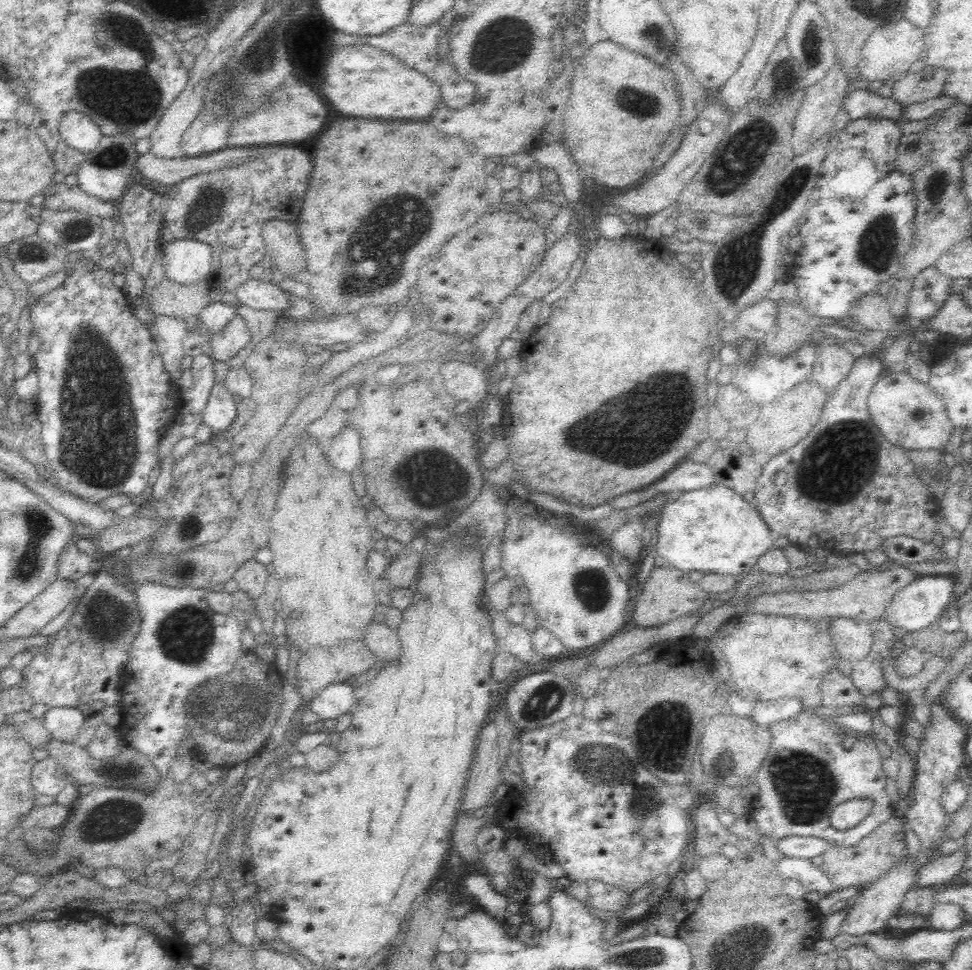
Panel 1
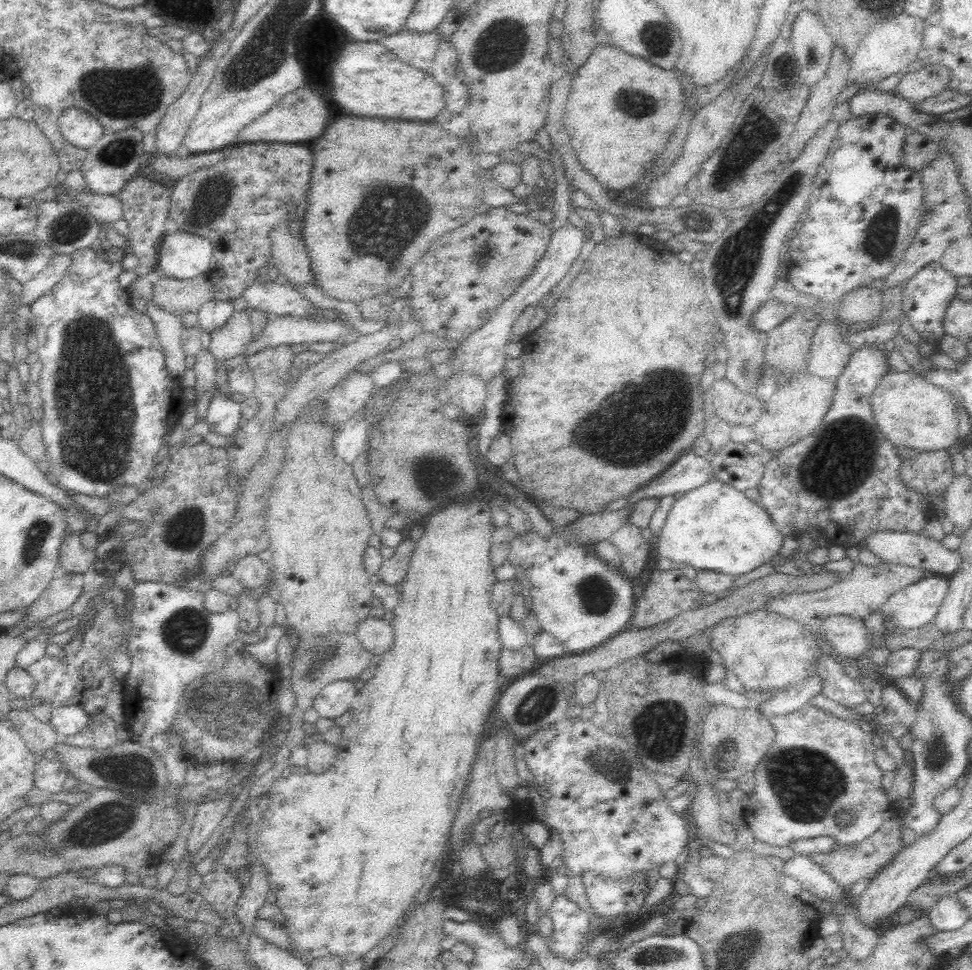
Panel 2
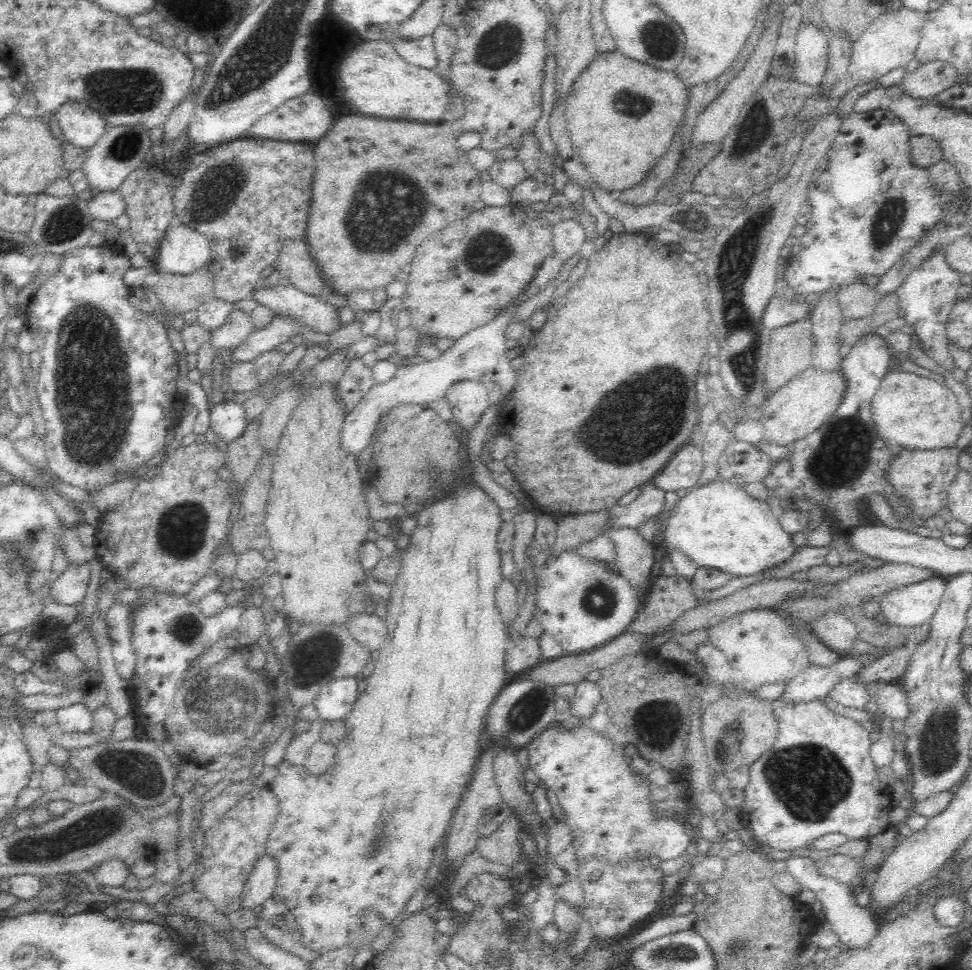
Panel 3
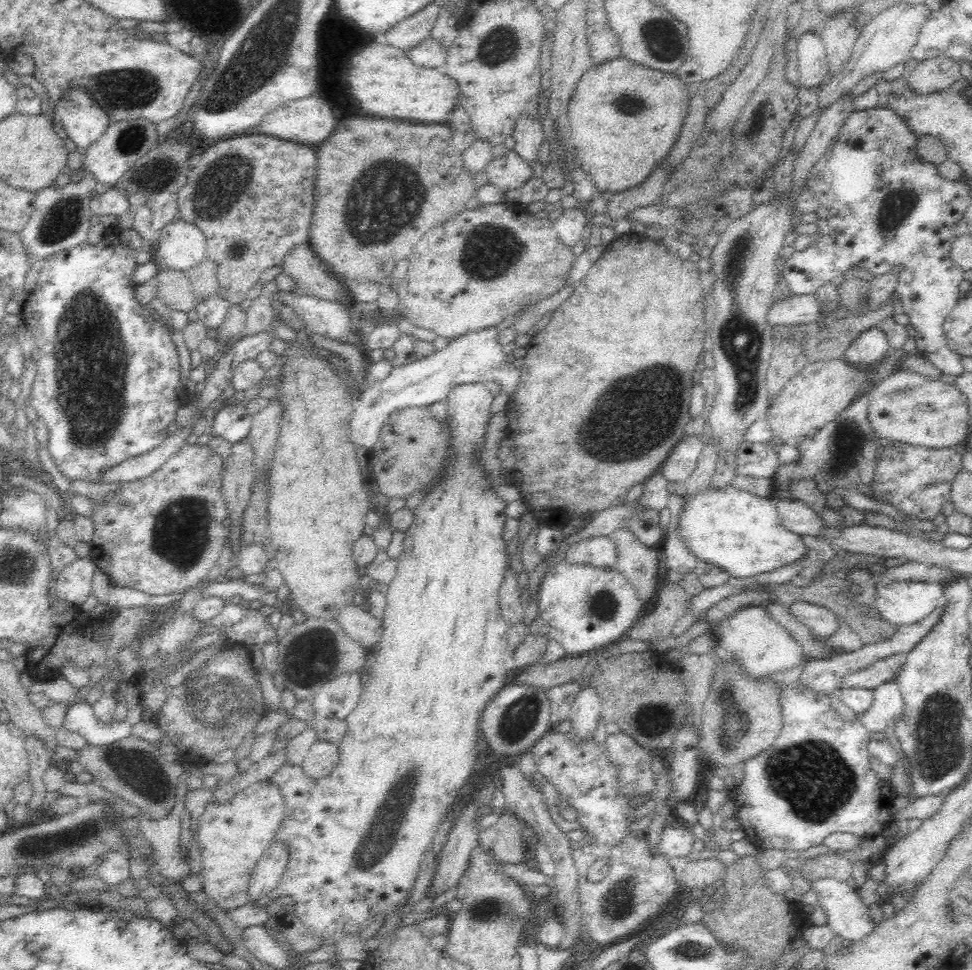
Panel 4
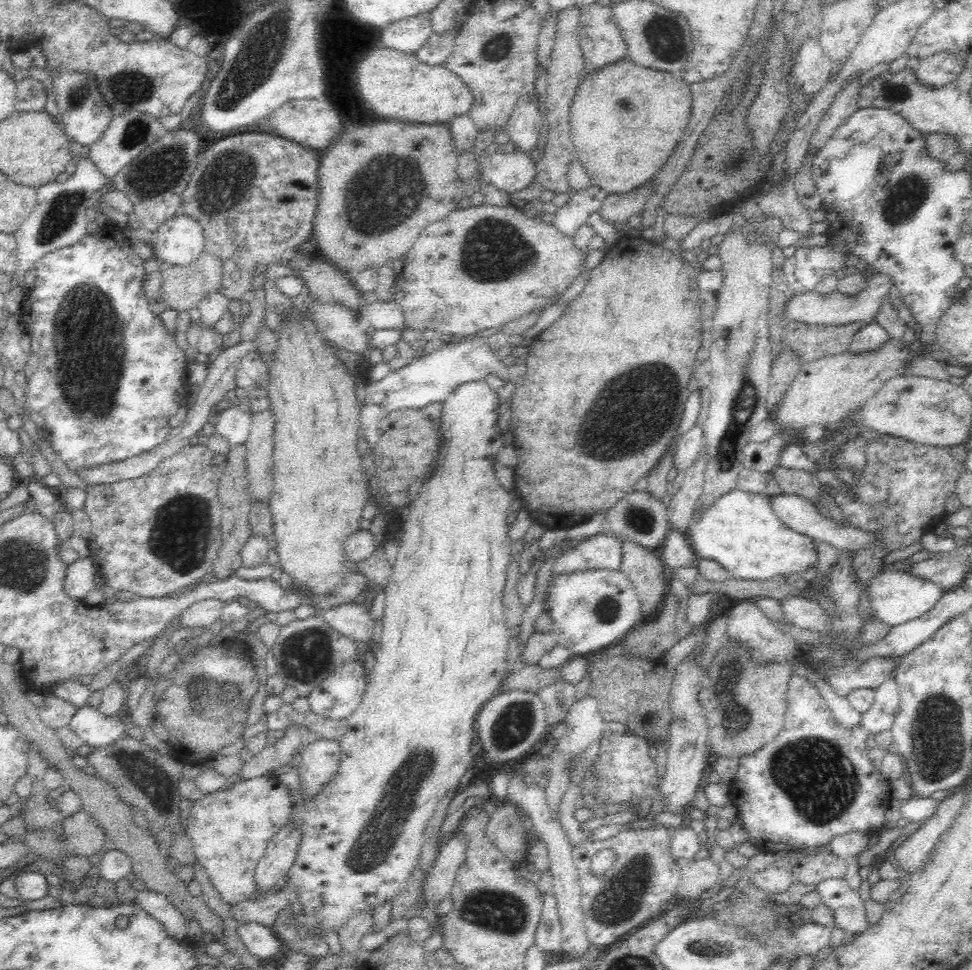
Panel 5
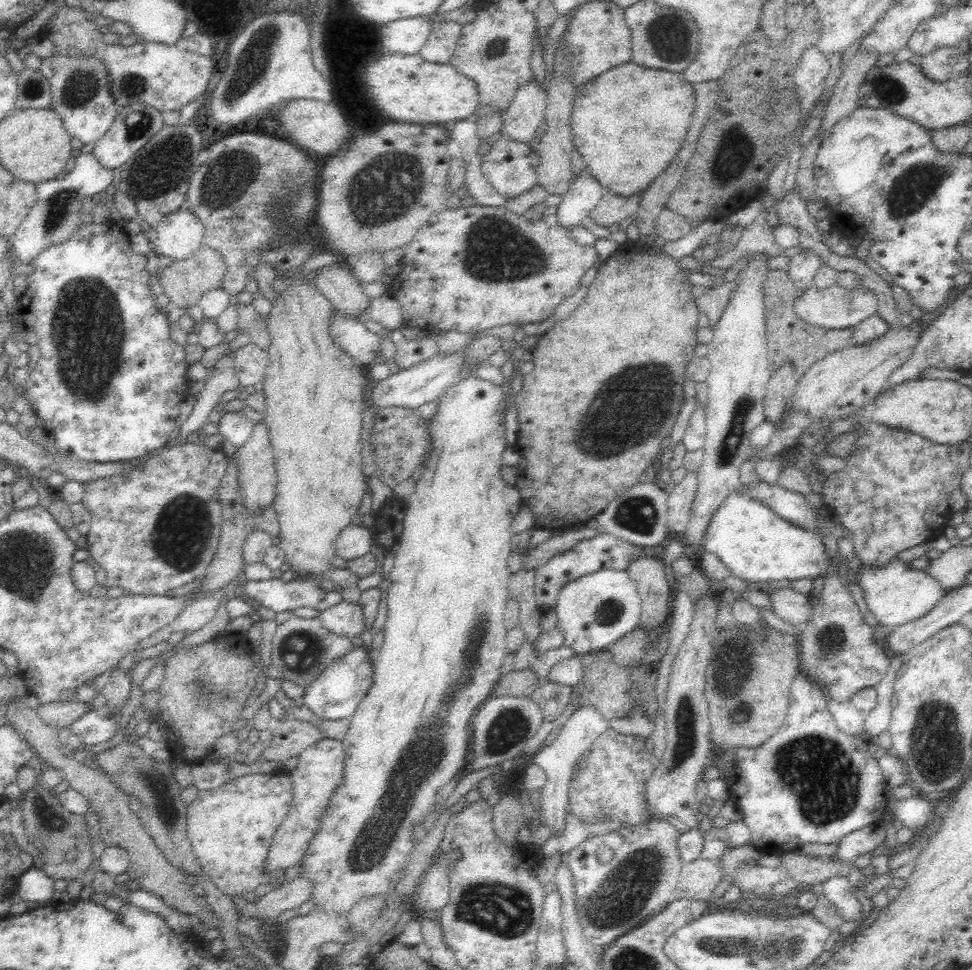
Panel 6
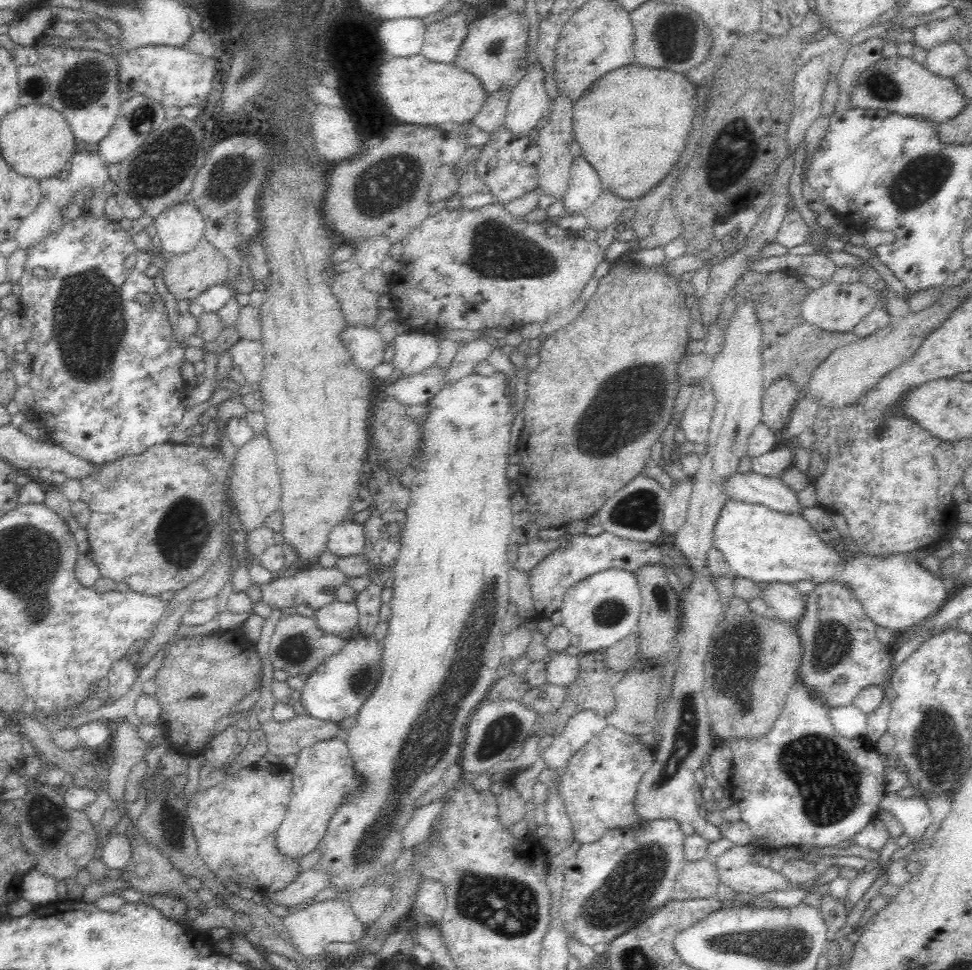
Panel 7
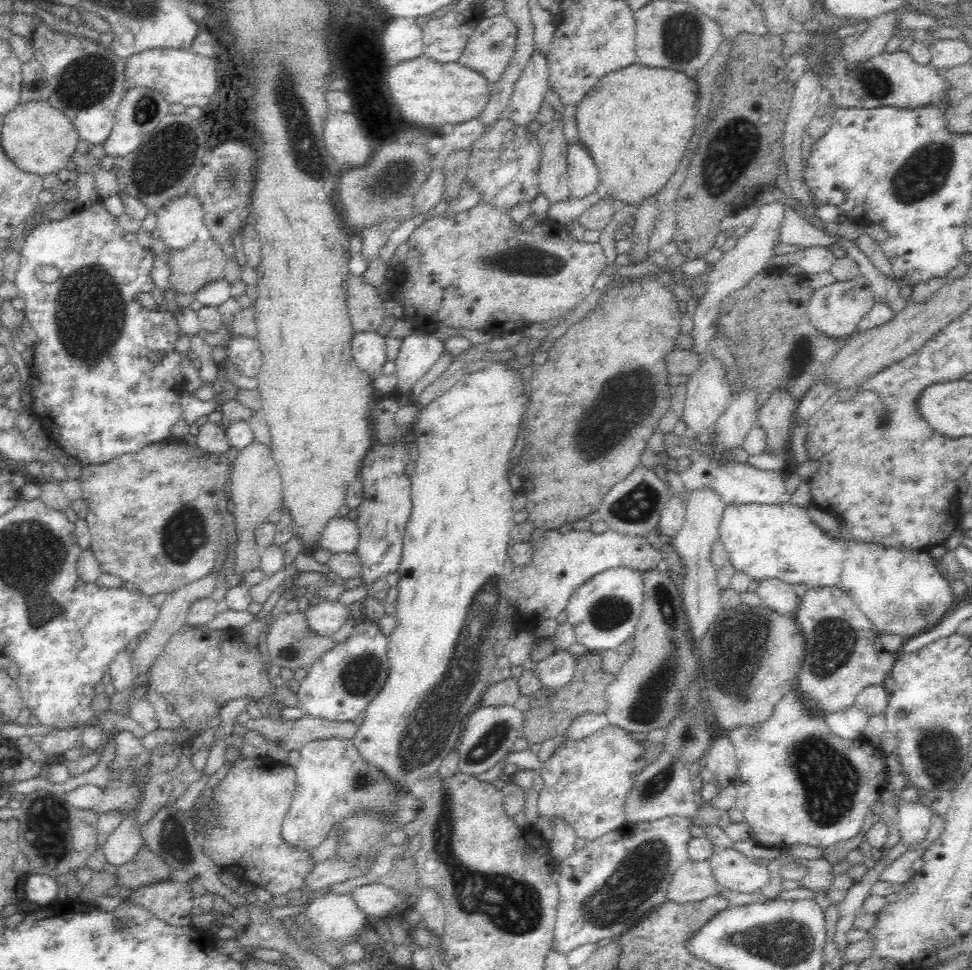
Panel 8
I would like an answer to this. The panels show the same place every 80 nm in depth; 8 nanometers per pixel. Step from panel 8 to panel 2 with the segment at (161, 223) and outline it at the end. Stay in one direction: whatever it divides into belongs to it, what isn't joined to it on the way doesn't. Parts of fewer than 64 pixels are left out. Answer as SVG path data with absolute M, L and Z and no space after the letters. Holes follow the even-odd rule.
M178 230L167 232L161 239L155 269L161 276L176 280L192 280L209 275L212 270L213 247L208 239Z

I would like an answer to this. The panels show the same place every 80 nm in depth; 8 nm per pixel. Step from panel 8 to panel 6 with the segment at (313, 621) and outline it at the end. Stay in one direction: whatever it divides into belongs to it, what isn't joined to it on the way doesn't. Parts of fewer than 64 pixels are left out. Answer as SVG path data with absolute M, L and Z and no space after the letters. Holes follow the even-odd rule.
M342 601L326 610L319 611L317 616L324 628L359 642L360 636L370 628L359 603Z

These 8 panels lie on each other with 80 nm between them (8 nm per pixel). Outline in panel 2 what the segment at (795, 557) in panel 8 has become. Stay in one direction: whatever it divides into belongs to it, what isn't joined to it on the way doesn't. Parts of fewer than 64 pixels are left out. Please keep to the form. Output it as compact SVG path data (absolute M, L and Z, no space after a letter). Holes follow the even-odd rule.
M714 478L675 500L664 523L654 545L658 557L669 558L673 564L688 564L696 570L713 570L732 576L746 574L774 558L782 546L780 529L772 523L762 505ZM933 573L905 586L883 604L886 623L908 630L932 623L948 589L948 576Z

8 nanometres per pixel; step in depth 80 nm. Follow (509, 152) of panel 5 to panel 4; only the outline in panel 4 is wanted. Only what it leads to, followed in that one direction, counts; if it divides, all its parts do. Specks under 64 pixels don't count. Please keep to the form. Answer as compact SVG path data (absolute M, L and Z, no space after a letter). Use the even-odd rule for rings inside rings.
M511 145L508 154L501 158L493 158L484 171L487 176L485 180L504 191L520 188L533 177L530 164L520 158Z

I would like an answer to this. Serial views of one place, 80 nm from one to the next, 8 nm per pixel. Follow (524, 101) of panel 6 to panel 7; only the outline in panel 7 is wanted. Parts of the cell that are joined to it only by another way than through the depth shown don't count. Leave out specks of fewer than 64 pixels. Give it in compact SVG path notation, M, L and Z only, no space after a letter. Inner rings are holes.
M527 66L526 74L511 90L506 104L504 129L516 135L529 135L549 108L550 98L545 90L542 66Z

